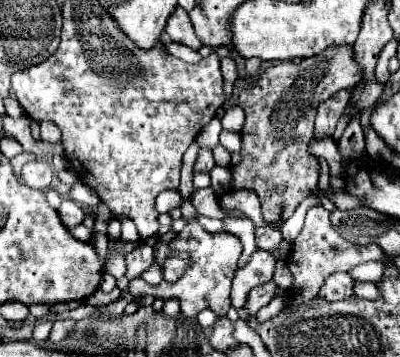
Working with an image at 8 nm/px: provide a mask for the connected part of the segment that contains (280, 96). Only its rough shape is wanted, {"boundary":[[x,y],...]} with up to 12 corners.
{"boundary":[[352,48],[274,64],[240,92],[242,162],[280,226],[318,186],[316,108],[362,72]]}

